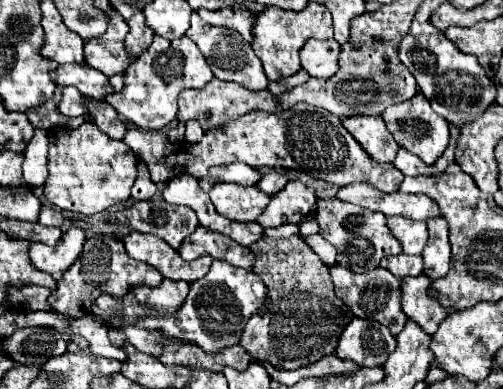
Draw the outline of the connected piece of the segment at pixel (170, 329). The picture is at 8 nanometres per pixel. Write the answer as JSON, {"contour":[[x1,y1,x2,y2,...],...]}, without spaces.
{"contour":[[214,260,210,272,202,276,202,280,190,284,190,294,186,296,180,312,174,312,174,316,164,318,144,316,142,320,136,320,132,324,112,322,108,324,108,338,110,344,116,348,122,348,122,344,128,342,134,344,134,348,138,348,140,352,146,352,154,358,162,356,166,340,180,340,180,344,196,344,204,352,220,352,240,342,246,320,250,320,250,316,262,308,266,292,268,290,258,274,230,266,222,260]]}

